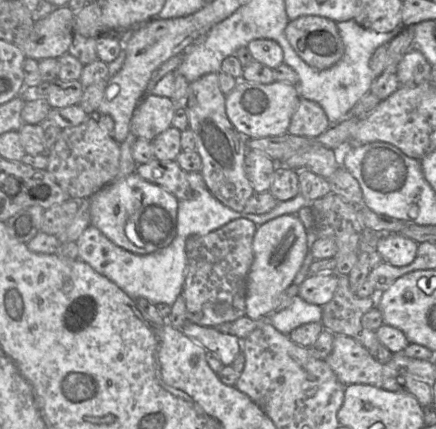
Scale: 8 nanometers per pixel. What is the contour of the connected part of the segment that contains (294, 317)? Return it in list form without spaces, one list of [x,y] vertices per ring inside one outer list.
[[[296,295],[289,306],[269,315],[268,322],[279,332],[289,335],[292,330],[301,325],[321,322],[321,318],[322,306],[310,304]]]

